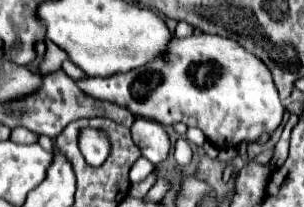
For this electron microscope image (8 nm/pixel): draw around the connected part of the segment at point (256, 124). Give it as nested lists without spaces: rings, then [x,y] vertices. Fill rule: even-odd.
[[[195,33],[185,39],[173,37],[169,43],[169,53],[163,59],[157,57],[155,61],[133,69],[131,73],[117,73],[115,77],[87,77],[83,81],[77,81],[77,85],[79,89],[83,89],[83,93],[95,99],[117,103],[129,109],[131,113],[145,119],[153,119],[161,125],[181,121],[187,127],[199,127],[205,133],[205,137],[219,149],[239,147],[241,143],[251,145],[257,143],[263,135],[271,135],[281,125],[285,111],[267,65],[263,65],[263,61],[259,61],[237,41],[209,33]]]

